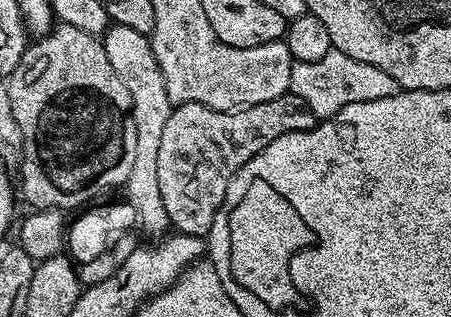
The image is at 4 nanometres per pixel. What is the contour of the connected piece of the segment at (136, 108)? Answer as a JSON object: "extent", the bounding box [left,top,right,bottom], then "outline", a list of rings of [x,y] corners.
{"extent":[103,24,171,232],"outline":[[[113,24],[103,37],[107,58],[115,66],[115,74],[123,78],[129,97],[133,103],[133,125],[135,126],[135,162],[131,162],[131,174],[123,185],[124,199],[136,212],[136,223],[145,232],[170,231],[167,210],[163,206],[163,194],[159,194],[159,145],[163,139],[163,130],[167,127],[167,118],[171,105],[159,66],[155,62],[150,37],[139,30]]]}

